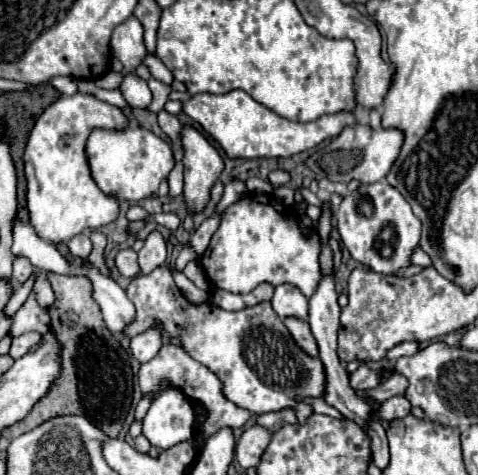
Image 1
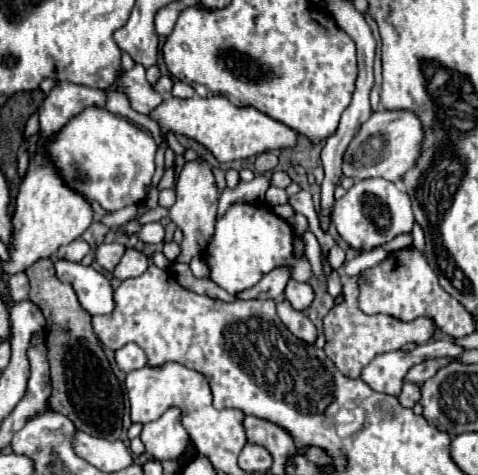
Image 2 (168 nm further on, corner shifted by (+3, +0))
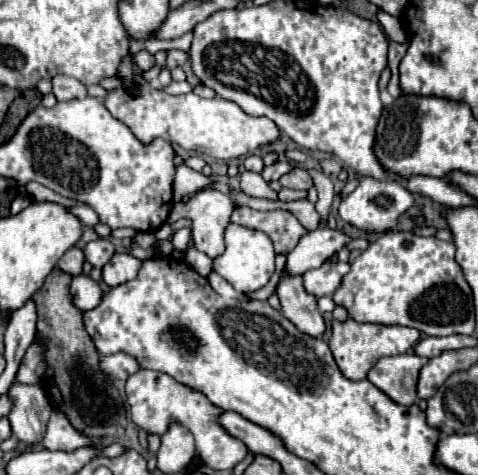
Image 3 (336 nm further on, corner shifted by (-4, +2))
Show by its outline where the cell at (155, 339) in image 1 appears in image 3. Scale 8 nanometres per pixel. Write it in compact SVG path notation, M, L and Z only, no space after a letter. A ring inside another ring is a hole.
M114 353L114 355L102 357L100 367L102 367L102 371L106 371L108 375L118 377L118 379L128 379L132 373L136 373L140 369L138 361L128 353Z

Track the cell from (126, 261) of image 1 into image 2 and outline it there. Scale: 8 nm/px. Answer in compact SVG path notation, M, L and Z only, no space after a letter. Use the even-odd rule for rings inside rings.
M101 243L101 245L95 247L93 257L103 269L111 271L119 263L123 251L125 251L125 247L121 243Z

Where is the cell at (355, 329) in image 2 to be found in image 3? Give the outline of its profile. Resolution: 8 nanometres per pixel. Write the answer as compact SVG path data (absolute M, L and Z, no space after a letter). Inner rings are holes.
M348 317L346 321L332 321L332 337L330 337L330 349L336 359L336 365L344 373L344 377L352 381L366 379L368 371L376 365L376 361L384 355L400 355L408 349L412 349L420 339L418 329L408 329L402 325L368 325L358 323Z

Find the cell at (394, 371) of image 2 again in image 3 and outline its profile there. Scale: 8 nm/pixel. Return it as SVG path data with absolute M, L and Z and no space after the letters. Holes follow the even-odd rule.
M402 353L402 355L394 355L394 357L382 357L368 373L368 379L382 389L388 397L392 397L396 403L400 405L412 405L418 401L416 397L416 379L420 369L426 365L426 357L416 357L416 353Z

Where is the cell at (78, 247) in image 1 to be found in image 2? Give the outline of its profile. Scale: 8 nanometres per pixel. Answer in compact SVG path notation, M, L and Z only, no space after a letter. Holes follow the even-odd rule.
M75 239L73 243L69 243L69 245L61 247L61 249L57 251L57 257L59 257L59 259L65 259L65 261L79 263L79 261L89 253L89 251L91 251L91 247L89 247L85 241Z

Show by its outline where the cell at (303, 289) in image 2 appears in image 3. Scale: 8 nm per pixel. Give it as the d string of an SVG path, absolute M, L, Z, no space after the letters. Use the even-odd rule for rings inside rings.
M326 261L322 267L304 273L304 289L308 295L314 295L316 299L322 295L332 295L348 271L350 271L348 263Z

